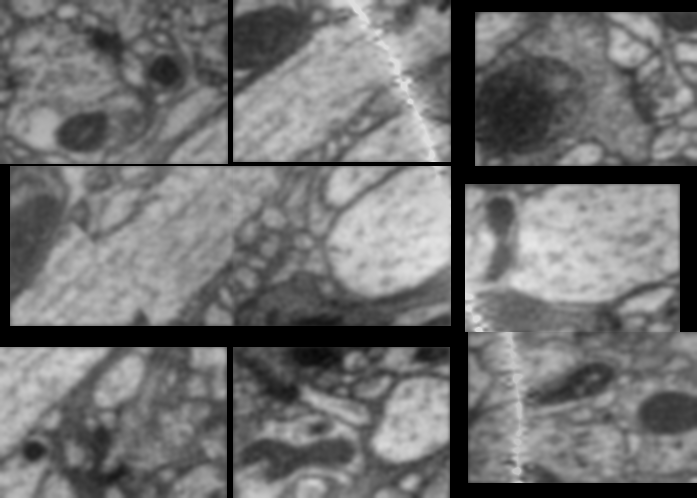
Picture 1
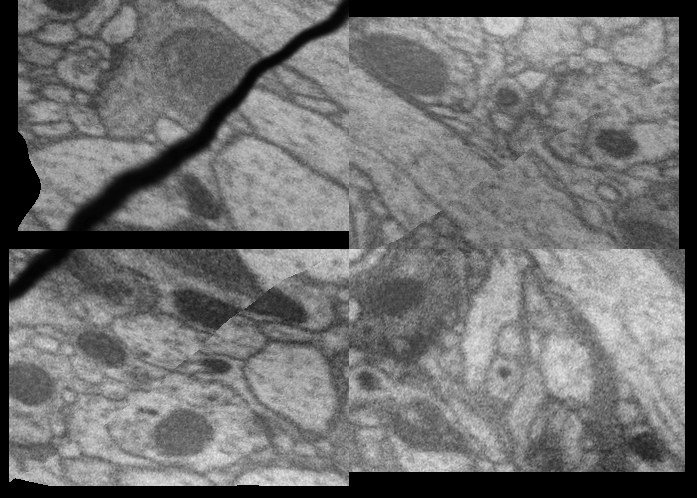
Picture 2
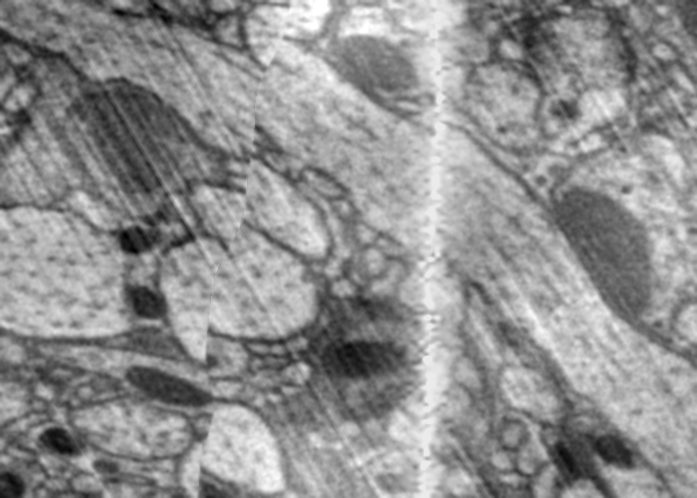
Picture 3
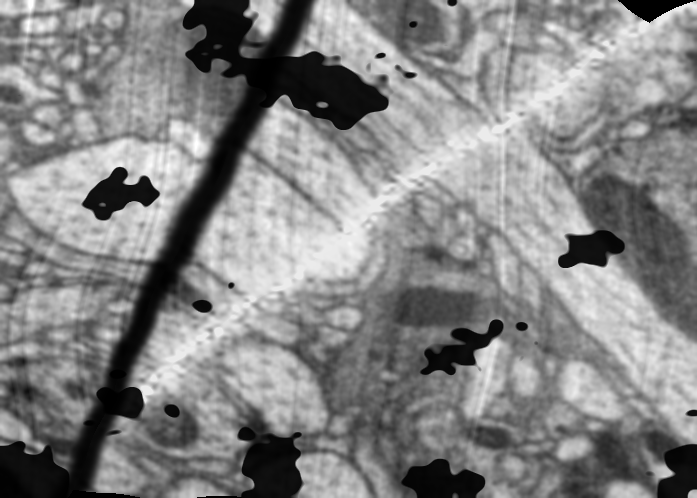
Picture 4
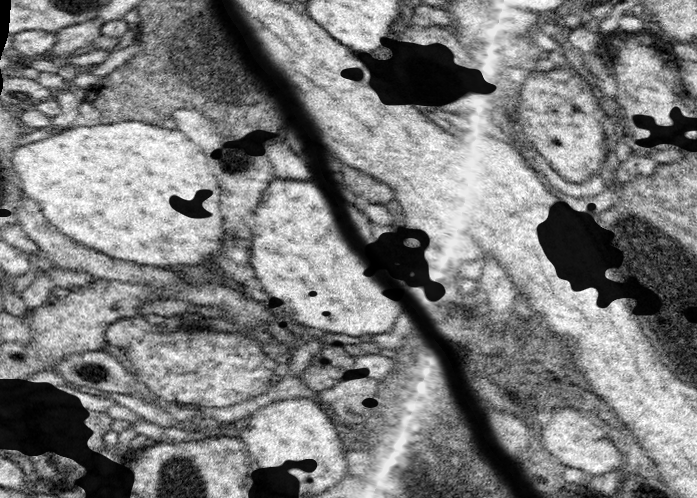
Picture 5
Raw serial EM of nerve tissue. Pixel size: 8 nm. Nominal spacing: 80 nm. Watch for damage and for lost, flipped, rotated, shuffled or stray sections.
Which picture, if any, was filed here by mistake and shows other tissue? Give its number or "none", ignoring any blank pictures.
none

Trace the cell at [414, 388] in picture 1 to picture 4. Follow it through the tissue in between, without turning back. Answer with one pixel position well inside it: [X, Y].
[273, 380]

